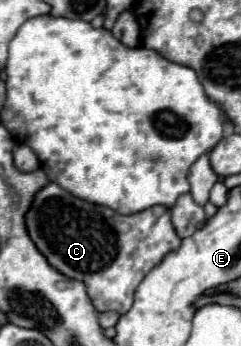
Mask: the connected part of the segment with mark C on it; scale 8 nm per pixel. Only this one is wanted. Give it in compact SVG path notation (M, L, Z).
M48 183L38 191L26 215L26 225L32 241L46 255L52 267L62 271L66 277L84 281L98 311L116 311L120 315L130 311L134 291L148 271L152 271L166 253L178 249L182 243L178 233L174 237L170 211L162 205L124 217L108 207L82 201L60 189L56 183Z

